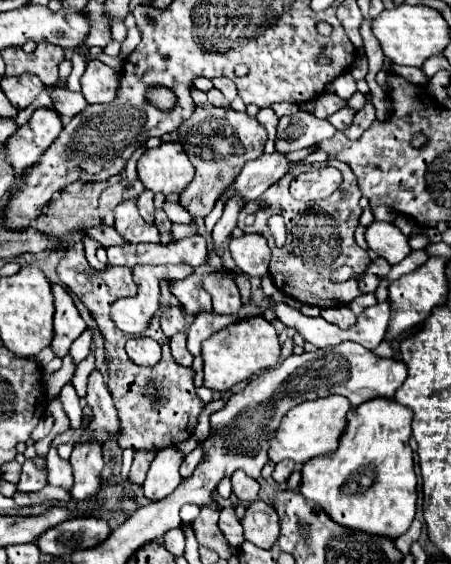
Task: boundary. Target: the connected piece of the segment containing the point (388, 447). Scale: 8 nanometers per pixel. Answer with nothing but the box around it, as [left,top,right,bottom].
[301,399,417,539]

